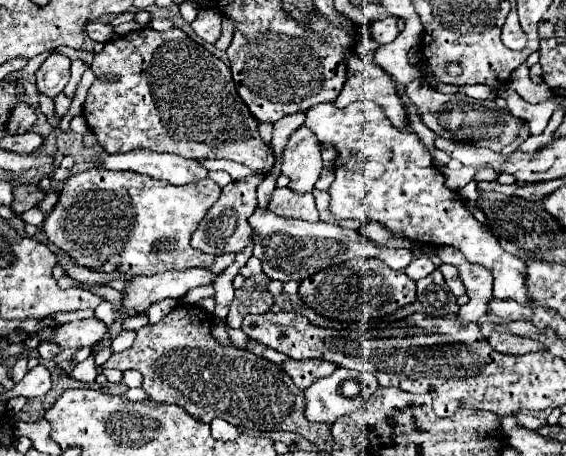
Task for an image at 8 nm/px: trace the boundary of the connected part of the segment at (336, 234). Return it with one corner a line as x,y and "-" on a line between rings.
255,210
249,218
249,224
257,232
257,242
253,246
253,256
261,260
263,272
281,282
289,280
305,280
311,274
317,274
323,268
329,268
333,264
341,264
353,258
361,256
375,256
381,258
387,266
393,270
403,270
411,260
413,254
407,248
387,248
387,246
377,246
369,242
359,230
347,230
335,224
327,222
303,222
303,220
293,220
293,218
281,218
275,216
271,210

